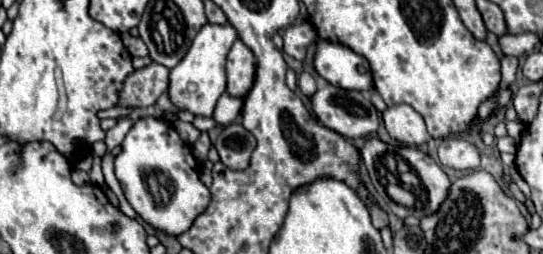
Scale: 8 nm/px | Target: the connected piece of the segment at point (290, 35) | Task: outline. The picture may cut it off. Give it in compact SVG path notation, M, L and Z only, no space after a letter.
M304 21L300 25L290 25L284 33L284 51L290 57L302 61L306 55L306 47L314 41L316 41L316 31L310 23Z

